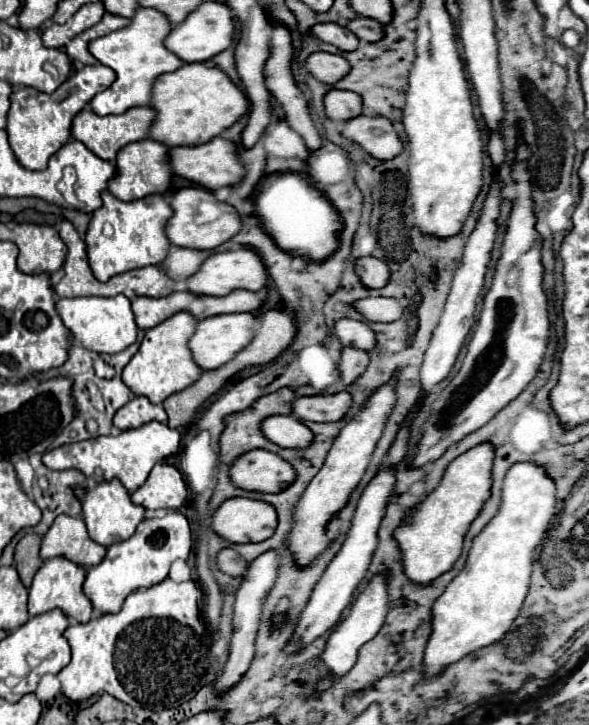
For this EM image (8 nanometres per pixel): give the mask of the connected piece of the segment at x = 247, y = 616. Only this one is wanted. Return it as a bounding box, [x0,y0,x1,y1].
[216,550,278,692]

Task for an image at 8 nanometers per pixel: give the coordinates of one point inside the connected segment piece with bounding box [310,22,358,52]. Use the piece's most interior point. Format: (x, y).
(338, 36)

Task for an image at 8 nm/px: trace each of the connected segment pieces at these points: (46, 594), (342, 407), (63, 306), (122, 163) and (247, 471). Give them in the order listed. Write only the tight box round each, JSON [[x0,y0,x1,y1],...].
[[28,558,92,622],[292,392,352,422],[56,294,138,352],[108,138,170,202],[230,450,296,492]]

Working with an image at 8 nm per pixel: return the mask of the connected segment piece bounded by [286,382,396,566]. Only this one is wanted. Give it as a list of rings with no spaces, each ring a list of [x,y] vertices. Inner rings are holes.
[[[384,382],[382,386],[378,386],[378,390],[374,390],[374,394],[370,394],[370,398],[366,398],[362,410],[344,424],[344,428],[340,430],[340,434],[336,436],[324,466],[320,468],[320,472],[312,478],[312,482],[308,484],[308,488],[304,490],[302,498],[298,500],[296,508],[294,508],[294,520],[292,520],[292,532],[286,540],[290,552],[296,558],[298,566],[310,566],[310,562],[328,548],[330,540],[328,540],[328,522],[334,518],[334,514],[338,510],[342,510],[350,498],[350,492],[358,486],[358,482],[362,480],[368,464],[370,464],[370,456],[382,436],[384,424],[388,420],[388,416],[392,414],[396,404],[396,390],[394,390],[394,382]]]

